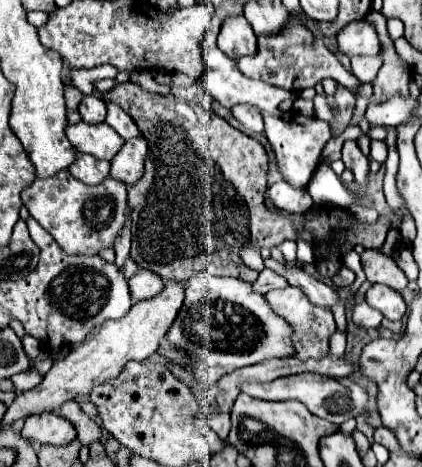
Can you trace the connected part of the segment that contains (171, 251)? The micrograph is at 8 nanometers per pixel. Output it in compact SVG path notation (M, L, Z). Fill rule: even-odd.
M130 81L118 83L108 93L104 93L102 99L120 105L134 119L150 147L144 177L128 189L128 205L132 219L130 257L138 263L138 267L148 269L160 275L162 279L176 281L188 281L192 275L200 271L236 277L242 281L254 281L258 273L244 267L240 259L240 249L244 245L272 249L278 247L282 241L296 237L290 219L268 211L264 205L268 181L268 155L256 139L234 129L226 119L218 117L214 111L206 111L204 107L186 103L182 99L176 99L174 95L160 97L148 93Z

